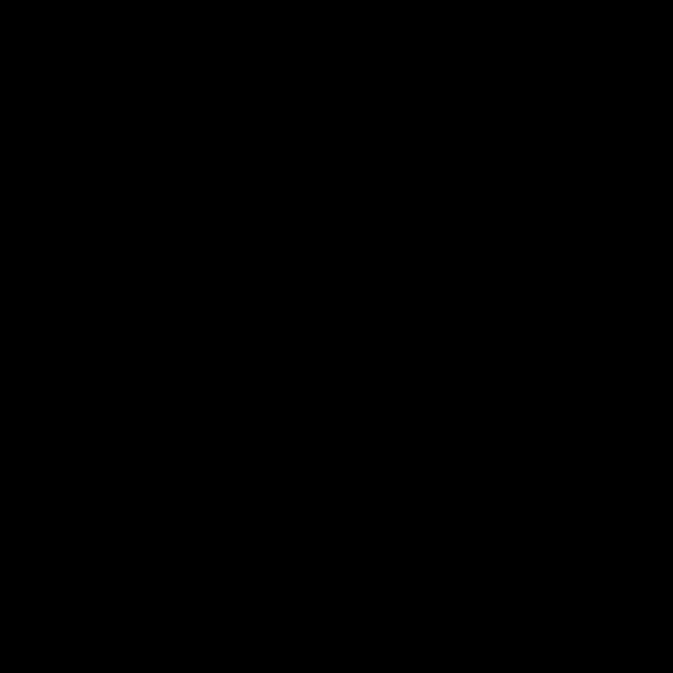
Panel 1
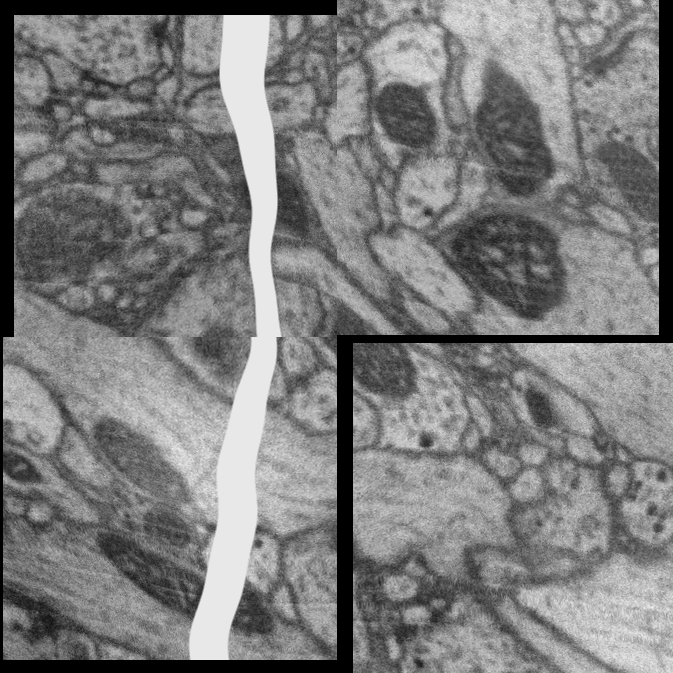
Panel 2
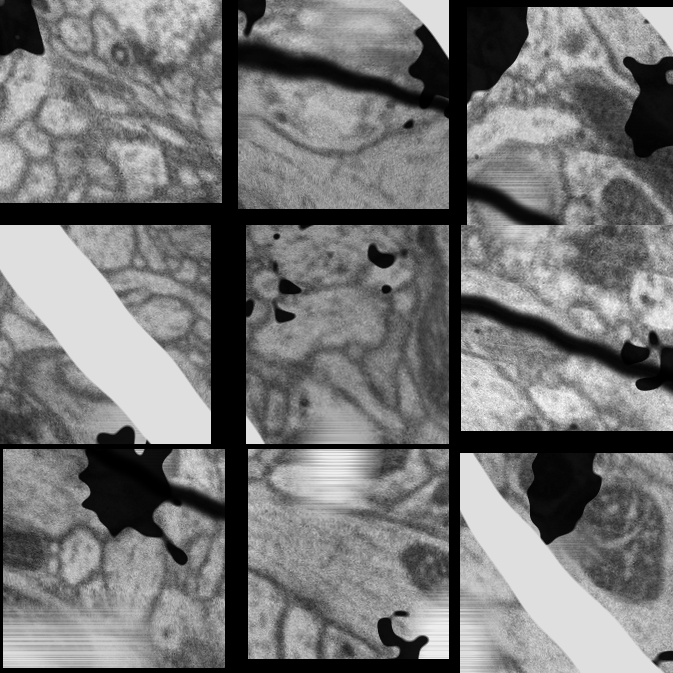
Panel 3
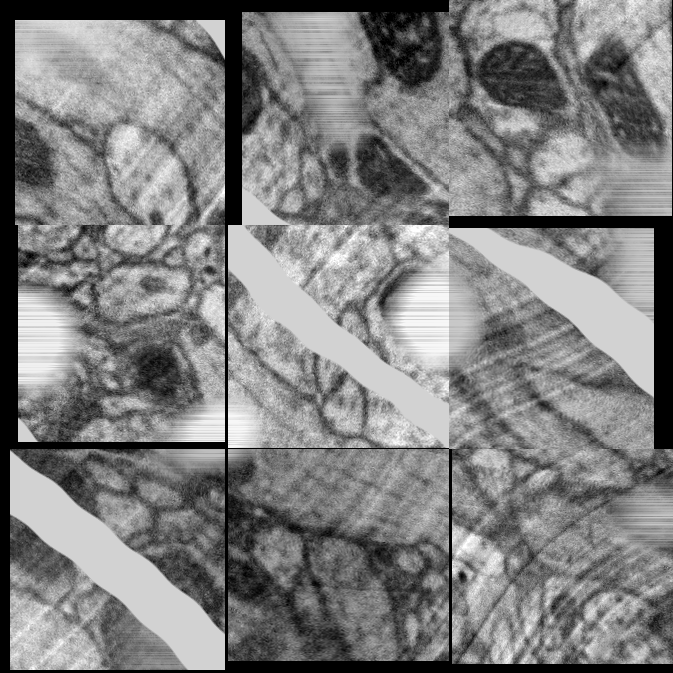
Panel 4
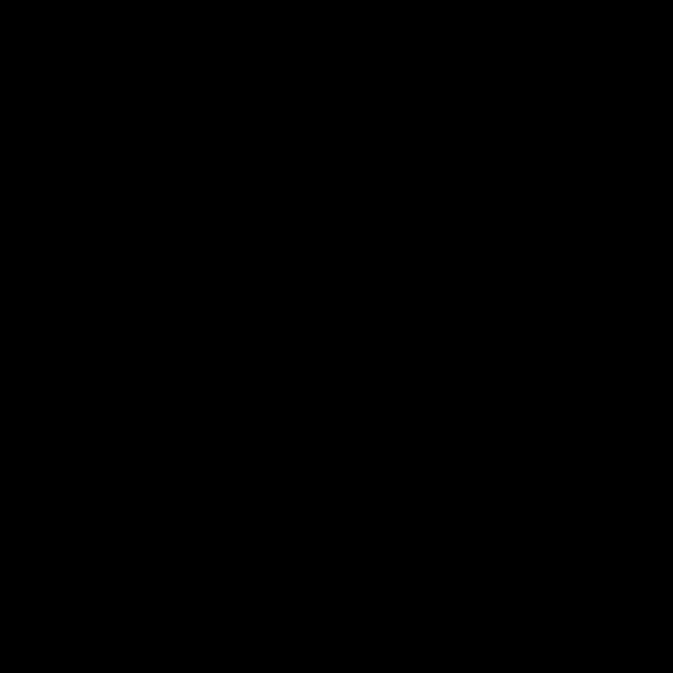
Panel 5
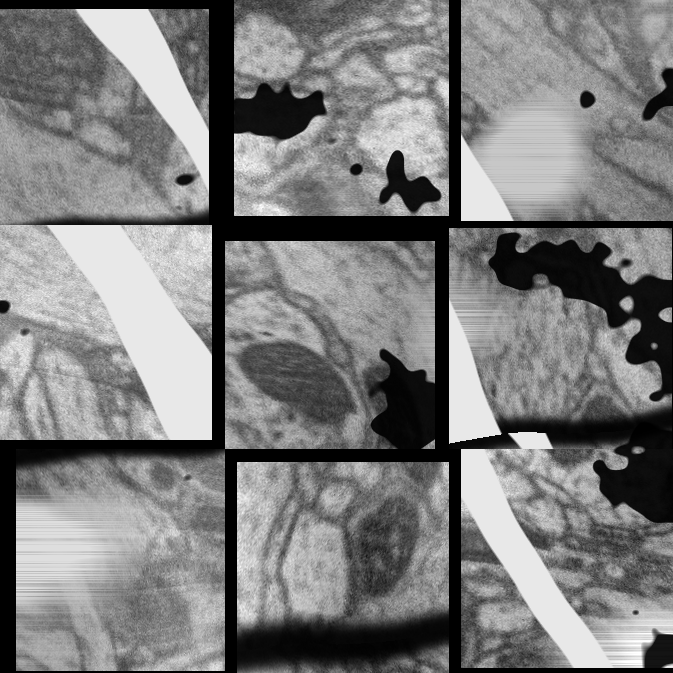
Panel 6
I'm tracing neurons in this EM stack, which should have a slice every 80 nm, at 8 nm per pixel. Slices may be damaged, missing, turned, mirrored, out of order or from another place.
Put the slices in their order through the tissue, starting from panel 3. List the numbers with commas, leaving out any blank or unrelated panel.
3, 2, 4, 6

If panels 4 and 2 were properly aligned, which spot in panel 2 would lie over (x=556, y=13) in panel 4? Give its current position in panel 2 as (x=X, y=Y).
(x=446, y=60)

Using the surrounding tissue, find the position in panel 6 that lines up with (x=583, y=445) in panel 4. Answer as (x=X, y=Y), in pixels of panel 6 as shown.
(x=630, y=196)

